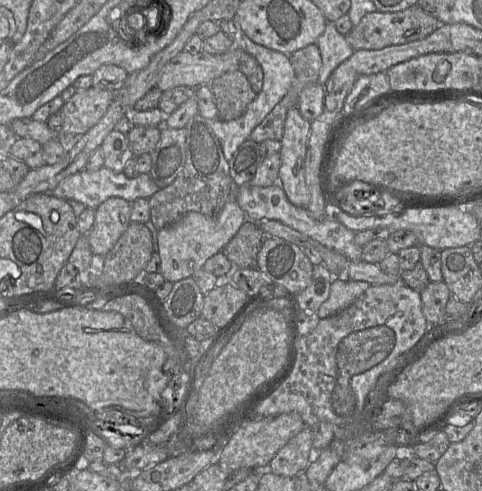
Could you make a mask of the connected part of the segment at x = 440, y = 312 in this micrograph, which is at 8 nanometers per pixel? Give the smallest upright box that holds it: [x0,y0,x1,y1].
[420,281,451,326]

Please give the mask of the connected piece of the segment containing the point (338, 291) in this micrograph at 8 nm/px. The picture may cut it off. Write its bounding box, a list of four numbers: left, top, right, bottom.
[317,277,370,319]

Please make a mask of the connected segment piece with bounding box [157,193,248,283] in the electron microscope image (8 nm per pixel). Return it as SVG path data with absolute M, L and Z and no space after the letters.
M234 193L217 216L188 212L178 221L158 231L158 253L161 260L159 273L165 281L172 283L192 277L209 258L222 251L247 219L234 199Z

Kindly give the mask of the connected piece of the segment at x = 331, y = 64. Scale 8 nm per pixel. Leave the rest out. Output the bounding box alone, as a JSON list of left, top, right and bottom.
[317,21,355,86]

